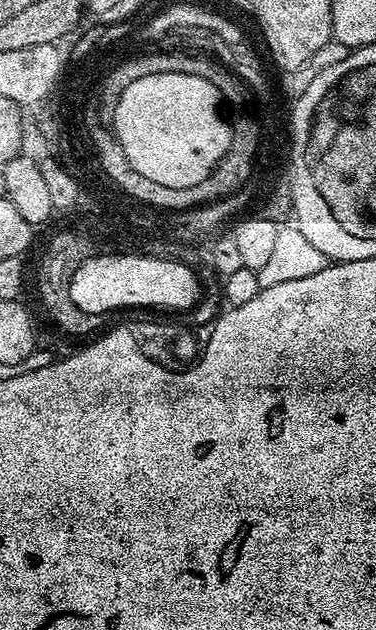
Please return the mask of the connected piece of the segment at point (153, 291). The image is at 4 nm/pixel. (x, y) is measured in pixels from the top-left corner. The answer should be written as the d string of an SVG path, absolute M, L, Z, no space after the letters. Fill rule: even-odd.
M111 257L83 265L75 276L75 301L83 309L105 309L109 313L130 305L160 305L163 309L191 309L201 294L201 287L187 273L186 267L163 265L136 257Z

